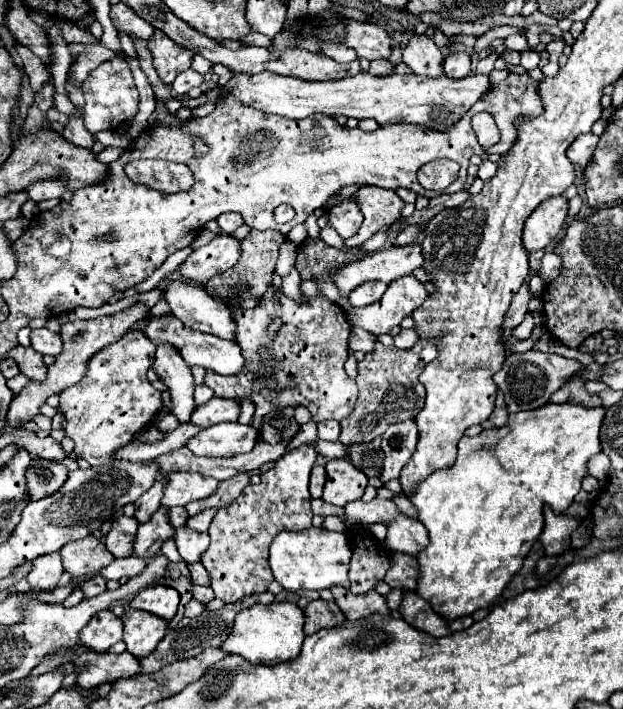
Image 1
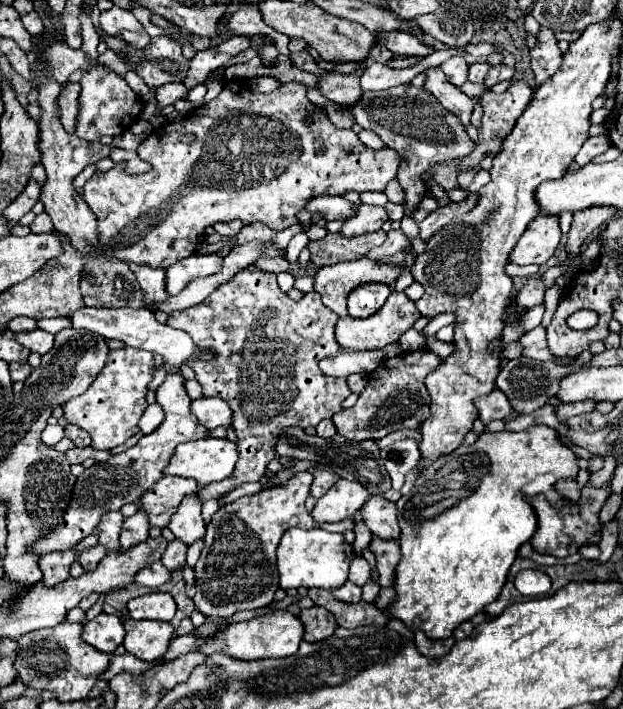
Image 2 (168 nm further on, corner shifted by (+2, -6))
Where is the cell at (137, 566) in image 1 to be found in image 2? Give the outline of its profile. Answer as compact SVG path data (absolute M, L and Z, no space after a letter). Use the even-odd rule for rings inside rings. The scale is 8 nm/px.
M157 561L157 563L153 563L153 565L143 567L143 571L139 571L133 581L137 581L137 585L155 589L155 587L163 585L169 577L171 577L171 573L161 565L161 561Z

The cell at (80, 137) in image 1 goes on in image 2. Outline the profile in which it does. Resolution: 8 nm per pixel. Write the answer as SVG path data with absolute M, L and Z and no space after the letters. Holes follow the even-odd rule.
M67 83L59 95L59 117L67 133L75 133L75 119L79 113L79 83Z

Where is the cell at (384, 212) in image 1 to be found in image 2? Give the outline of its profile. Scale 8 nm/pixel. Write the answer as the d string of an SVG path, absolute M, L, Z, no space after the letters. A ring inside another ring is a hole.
M321 195L307 203L307 211L319 213L327 219L349 219L355 215L357 207L339 195Z

